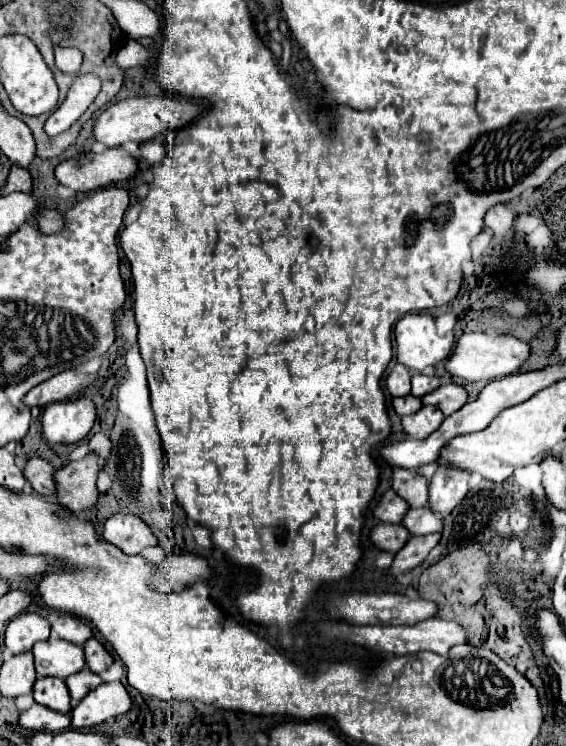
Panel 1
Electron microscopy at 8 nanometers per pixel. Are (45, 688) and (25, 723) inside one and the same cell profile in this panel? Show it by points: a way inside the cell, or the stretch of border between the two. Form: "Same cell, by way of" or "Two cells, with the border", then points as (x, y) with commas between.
Two cells, with the border (35, 702), (39, 703), (40, 705), (43, 705), (44, 707), (48, 707), (48, 709), (51, 709), (52, 711), (57, 711), (59, 714), (70, 714)

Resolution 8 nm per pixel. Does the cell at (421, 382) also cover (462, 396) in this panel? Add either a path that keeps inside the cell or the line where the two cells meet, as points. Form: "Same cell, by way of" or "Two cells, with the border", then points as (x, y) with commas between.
Two cells, with the border (422, 398), (424, 395), (427, 395), (428, 393), (435, 391), (436, 389), (438, 389), (438, 387), (441, 387), (441, 385)

